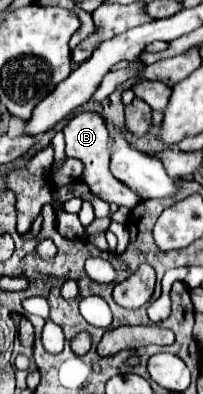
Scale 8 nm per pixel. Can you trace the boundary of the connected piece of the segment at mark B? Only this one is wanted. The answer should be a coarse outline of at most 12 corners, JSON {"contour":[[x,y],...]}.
{"contour":[[95,112],[63,128],[65,154],[83,162],[81,182],[107,204],[141,198],[109,170],[109,132]]}

